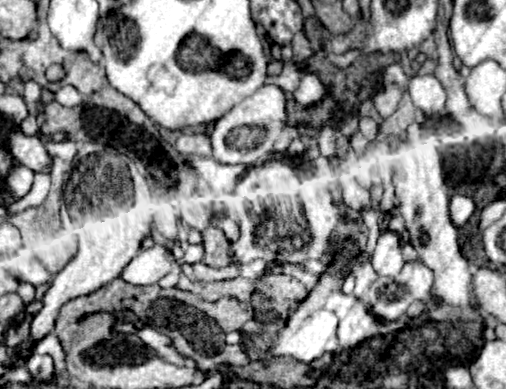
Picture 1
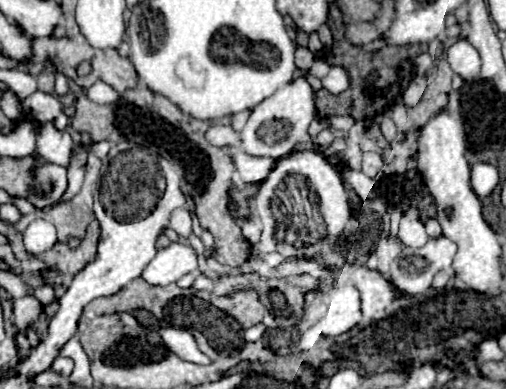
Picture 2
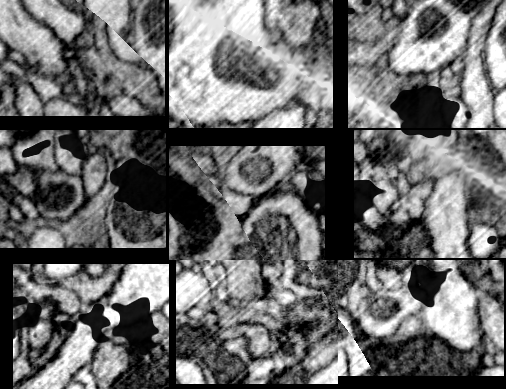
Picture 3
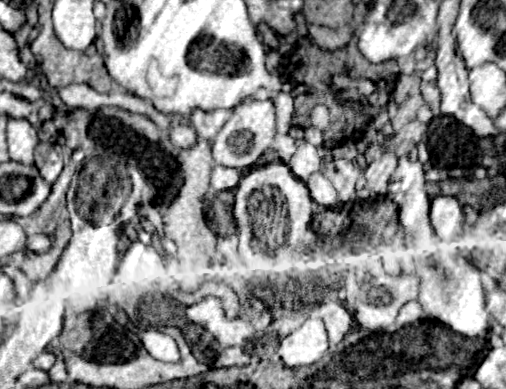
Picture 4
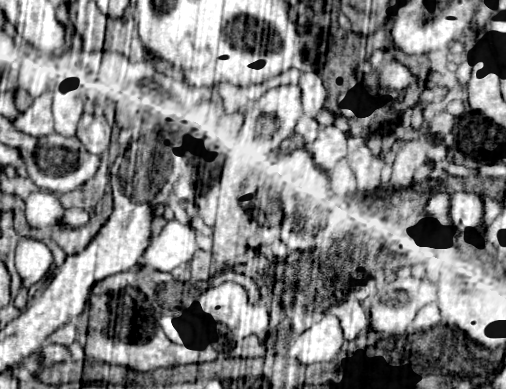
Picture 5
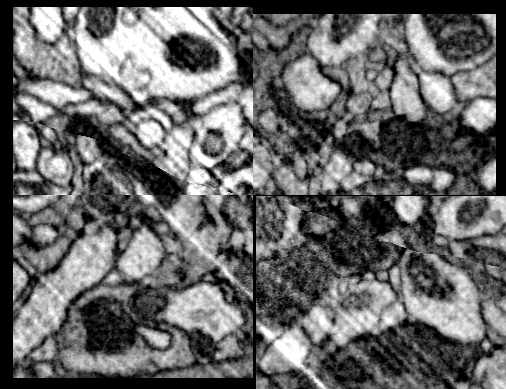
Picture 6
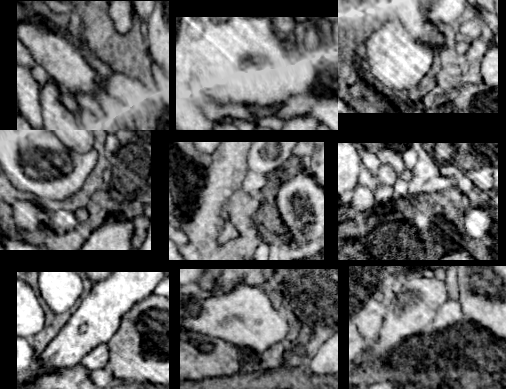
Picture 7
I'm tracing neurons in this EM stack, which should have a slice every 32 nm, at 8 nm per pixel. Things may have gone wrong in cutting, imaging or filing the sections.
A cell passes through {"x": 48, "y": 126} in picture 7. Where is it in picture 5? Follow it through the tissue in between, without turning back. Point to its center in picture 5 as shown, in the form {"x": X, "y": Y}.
{"x": 67, "y": 105}

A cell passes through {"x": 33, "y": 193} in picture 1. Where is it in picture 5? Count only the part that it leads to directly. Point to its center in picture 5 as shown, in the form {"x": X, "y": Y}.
{"x": 94, "y": 132}

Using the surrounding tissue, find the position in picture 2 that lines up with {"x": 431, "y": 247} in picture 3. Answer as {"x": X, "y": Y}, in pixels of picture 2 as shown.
{"x": 433, "y": 191}

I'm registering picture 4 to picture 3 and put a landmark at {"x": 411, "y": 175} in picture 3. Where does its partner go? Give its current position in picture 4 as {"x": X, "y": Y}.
{"x": 369, "y": 153}

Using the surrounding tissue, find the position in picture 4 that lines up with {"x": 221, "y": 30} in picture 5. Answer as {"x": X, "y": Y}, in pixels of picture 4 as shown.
{"x": 187, "y": 54}

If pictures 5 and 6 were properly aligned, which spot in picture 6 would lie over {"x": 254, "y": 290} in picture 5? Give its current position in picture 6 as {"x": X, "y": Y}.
{"x": 229, "y": 291}

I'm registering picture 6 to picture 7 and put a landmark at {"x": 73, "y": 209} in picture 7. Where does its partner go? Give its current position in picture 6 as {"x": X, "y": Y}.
{"x": 53, "y": 223}

